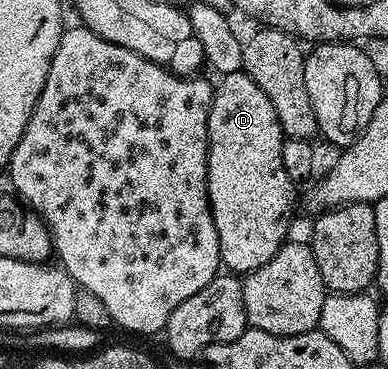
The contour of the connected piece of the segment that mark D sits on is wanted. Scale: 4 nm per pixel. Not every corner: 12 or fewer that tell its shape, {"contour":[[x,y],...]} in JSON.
{"contour":[[244,72],[214,86],[210,211],[221,265],[268,264],[296,184],[272,100]]}

